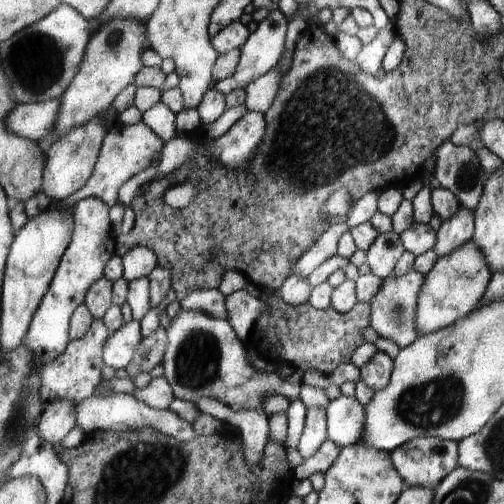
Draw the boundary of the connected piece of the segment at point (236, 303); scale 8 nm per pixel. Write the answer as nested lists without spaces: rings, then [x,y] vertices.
[[[244,289],[226,296],[226,310],[236,336],[248,343],[255,332],[257,318],[264,312],[267,304],[262,299],[254,298]]]

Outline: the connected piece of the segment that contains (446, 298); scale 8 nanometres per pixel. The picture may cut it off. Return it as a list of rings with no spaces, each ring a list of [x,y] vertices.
[[[472,240],[449,255],[437,257],[419,292],[415,321],[420,336],[450,327],[475,311],[482,304],[493,277],[494,272],[487,264],[487,257]]]

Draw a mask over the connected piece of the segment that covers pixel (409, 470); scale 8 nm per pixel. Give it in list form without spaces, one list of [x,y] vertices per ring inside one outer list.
[[[416,437],[410,443],[396,447],[389,456],[406,486],[434,489],[459,466],[459,444],[440,437]]]

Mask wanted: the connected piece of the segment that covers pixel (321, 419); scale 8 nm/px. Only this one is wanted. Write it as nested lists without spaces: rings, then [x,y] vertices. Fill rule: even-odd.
[[[307,408],[305,427],[296,448],[303,460],[309,459],[329,438],[326,417],[323,408]]]

